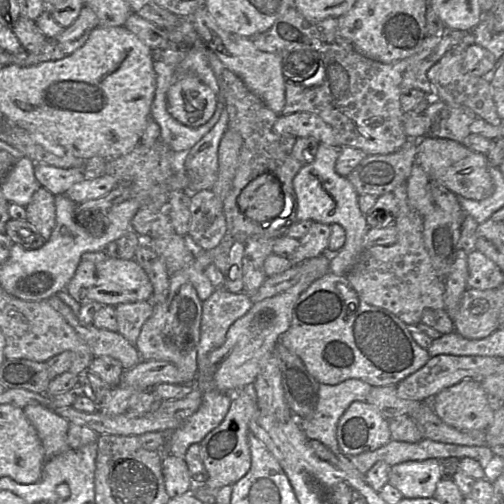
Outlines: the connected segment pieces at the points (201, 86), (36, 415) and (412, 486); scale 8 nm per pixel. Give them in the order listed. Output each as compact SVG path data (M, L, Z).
M192 74L179 75L167 92L167 110L180 124L189 128L204 125L217 108L214 92Z
M28 405L24 414L35 428L47 459L68 449L69 422L50 409L39 405Z
M430 458L391 466L388 484L406 499L433 498L441 479L439 459Z

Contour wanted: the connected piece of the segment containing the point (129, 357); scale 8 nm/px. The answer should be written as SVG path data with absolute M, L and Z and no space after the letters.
M57 295L46 301L58 311L67 323L76 331L82 340L89 346L94 357L109 356L118 360L124 370L133 368L141 361L141 357L132 343L120 333L100 329L93 324L83 324Z

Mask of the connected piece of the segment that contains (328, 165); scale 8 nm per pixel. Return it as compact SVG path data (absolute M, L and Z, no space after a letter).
M321 144L318 147L315 159L301 166L293 179L293 191L296 198L297 221L313 221L328 226L340 225L346 239L343 247L330 255L329 272L338 276L346 275L364 250L364 237L369 227L365 215L358 205L359 195L346 177L336 173L335 165L339 149Z

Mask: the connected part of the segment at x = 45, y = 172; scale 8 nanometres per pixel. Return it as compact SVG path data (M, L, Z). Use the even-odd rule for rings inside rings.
M43 163L34 164L34 176L40 186L54 196L65 194L73 184L85 178L80 168L58 168Z

